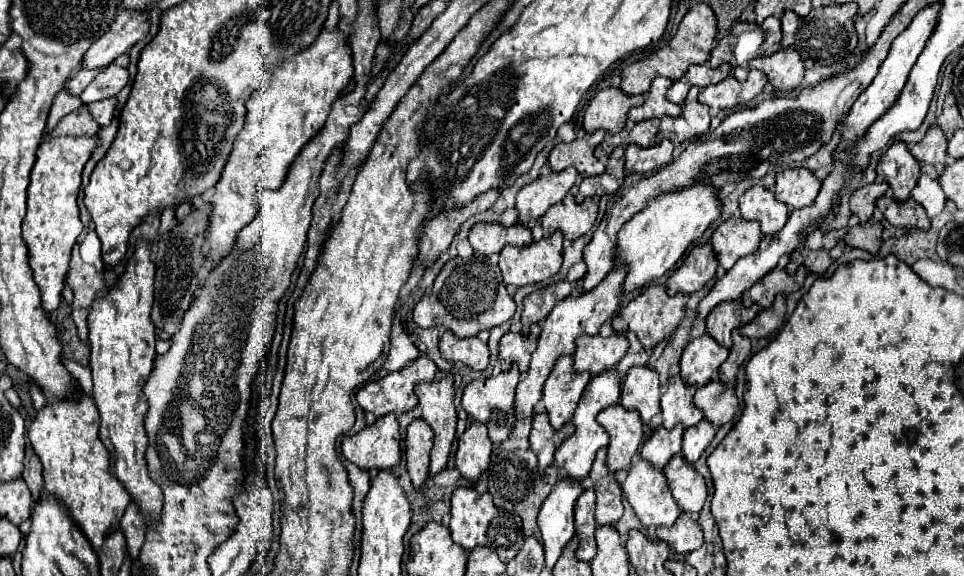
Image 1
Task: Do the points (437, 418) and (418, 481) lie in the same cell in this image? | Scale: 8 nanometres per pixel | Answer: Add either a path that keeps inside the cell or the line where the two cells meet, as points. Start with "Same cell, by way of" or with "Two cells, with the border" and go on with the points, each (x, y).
Two cells, with the border (418, 416), (420, 418), (423, 418), (431, 426), (431, 429), (434, 433), (434, 445), (431, 449), (431, 452), (429, 453), (430, 467), (428, 481)

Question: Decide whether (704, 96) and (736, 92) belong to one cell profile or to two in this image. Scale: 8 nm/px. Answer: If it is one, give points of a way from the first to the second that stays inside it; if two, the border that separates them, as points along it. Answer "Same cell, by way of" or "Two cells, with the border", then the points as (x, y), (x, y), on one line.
Same cell, by way of (726, 100)

